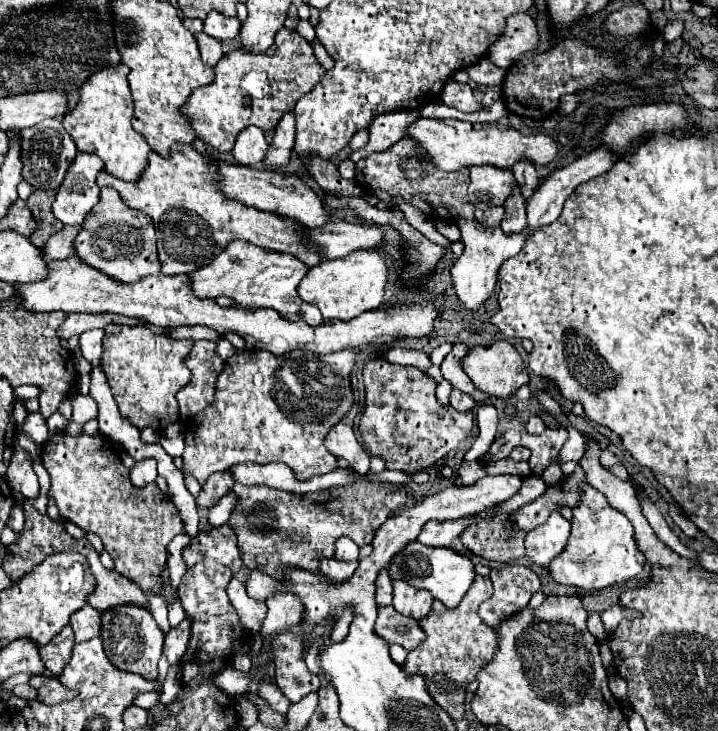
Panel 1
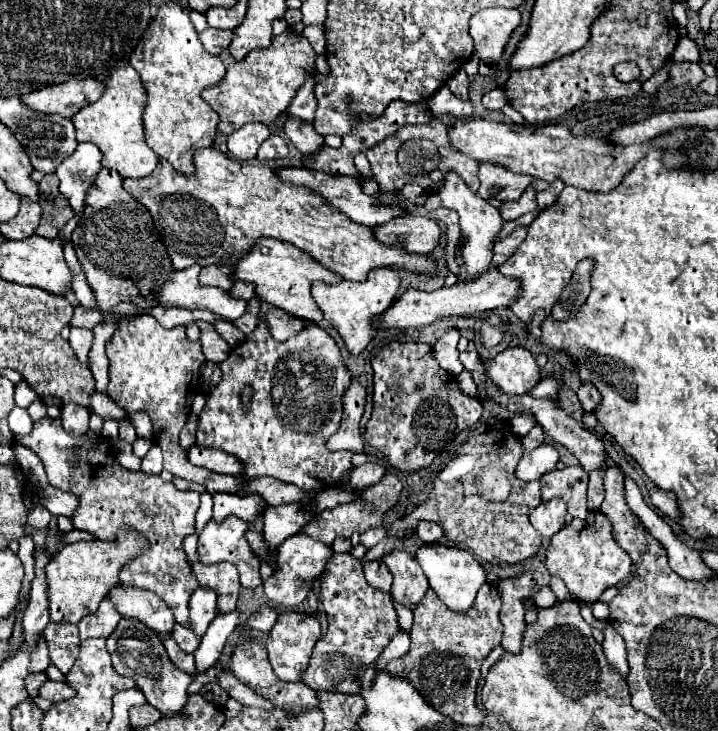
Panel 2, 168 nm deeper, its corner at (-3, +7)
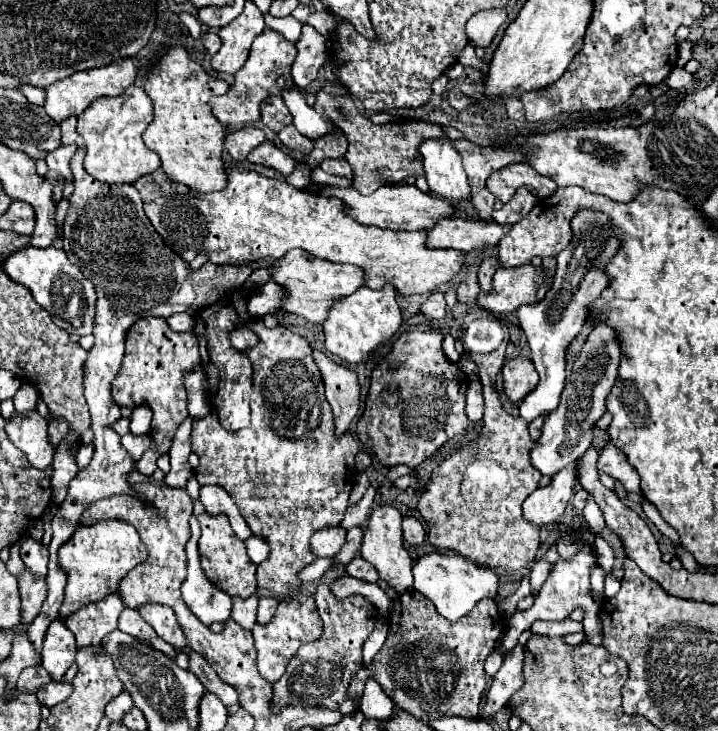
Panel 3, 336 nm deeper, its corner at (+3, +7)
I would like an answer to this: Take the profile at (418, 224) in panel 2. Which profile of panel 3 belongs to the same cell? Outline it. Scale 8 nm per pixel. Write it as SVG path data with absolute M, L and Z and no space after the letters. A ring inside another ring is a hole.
M442 218L428 230L426 248L454 248L460 252L482 250L496 246L498 240L510 230L510 226L470 222L462 218Z

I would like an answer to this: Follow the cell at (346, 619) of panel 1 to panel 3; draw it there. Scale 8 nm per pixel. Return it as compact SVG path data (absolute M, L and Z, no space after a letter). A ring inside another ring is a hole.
M322 578L314 592L318 614L324 622L324 632L318 640L302 646L290 660L284 676L274 682L274 712L286 704L298 702L338 710L348 696L352 676L362 668L362 646L376 626L376 616L370 614L370 602L364 596L352 594L346 598L336 598L332 594L332 584L332 580Z

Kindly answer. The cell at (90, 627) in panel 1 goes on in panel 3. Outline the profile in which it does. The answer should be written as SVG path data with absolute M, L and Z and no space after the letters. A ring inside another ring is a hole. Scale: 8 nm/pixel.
M114 592L66 618L66 626L76 636L76 646L98 646L106 634L116 630L118 616L122 614L124 604Z

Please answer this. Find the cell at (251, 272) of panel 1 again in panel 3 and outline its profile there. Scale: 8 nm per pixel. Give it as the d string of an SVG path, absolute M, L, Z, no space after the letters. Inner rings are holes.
M294 248L286 256L276 260L270 266L270 274L272 274L272 282L280 284L284 290L284 298L282 298L280 308L290 314L302 316L314 324L322 324L326 320L330 304L336 298L348 296L350 292L364 286L364 272L360 268L350 266L350 264L336 264L336 262L320 260L316 256L306 254L300 248Z

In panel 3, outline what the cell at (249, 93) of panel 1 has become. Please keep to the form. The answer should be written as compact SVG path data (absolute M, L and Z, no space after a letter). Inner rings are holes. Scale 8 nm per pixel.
M266 28L264 34L258 36L258 40L254 40L246 64L234 74L234 84L230 86L230 90L224 96L216 96L216 102L212 102L214 116L224 126L238 126L238 124L240 126L250 126L250 124L256 124L262 118L262 114L260 114L262 102L268 96L276 96L284 88L294 86L290 68L294 64L296 54L298 54L298 50L292 42L288 42L278 32Z

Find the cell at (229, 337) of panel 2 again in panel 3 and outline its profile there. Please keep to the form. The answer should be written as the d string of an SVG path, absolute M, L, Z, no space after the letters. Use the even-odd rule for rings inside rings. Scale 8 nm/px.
M240 326L230 332L230 342L236 350L244 350L244 348L252 346L254 342L258 342L258 338L254 338L254 332L250 332L248 326Z

